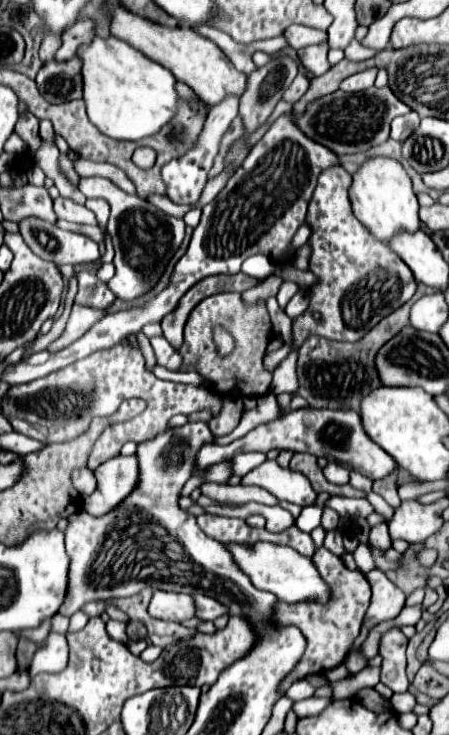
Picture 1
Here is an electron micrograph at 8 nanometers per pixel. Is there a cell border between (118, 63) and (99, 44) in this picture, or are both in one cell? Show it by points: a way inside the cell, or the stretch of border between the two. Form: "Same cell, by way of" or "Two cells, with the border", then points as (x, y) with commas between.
Same cell, by way of (105, 57)

